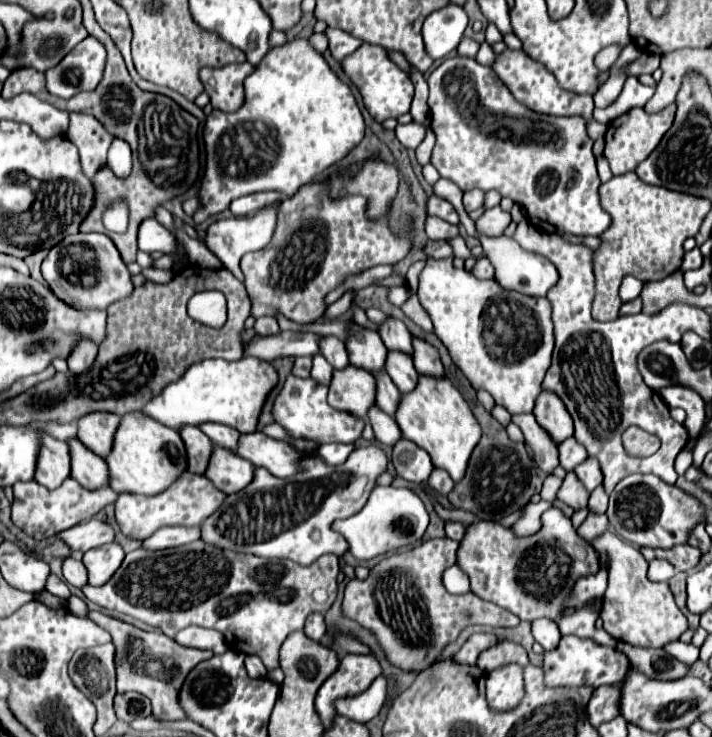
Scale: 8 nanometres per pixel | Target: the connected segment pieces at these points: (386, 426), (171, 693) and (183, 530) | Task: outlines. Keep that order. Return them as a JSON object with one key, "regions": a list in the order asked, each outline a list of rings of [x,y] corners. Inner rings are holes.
{"regions":[[[[375,407],[375,411],[371,411],[369,415],[369,423],[373,425],[373,431],[375,431],[375,439],[381,443],[381,445],[387,445],[387,447],[393,447],[403,435],[399,431],[399,425],[393,417],[389,415],[383,415],[383,411],[379,411]]],[[[89,611],[89,617],[113,635],[113,643],[115,643],[117,653],[119,653],[119,661],[115,661],[117,663],[117,693],[141,691],[147,699],[151,699],[155,719],[159,719],[159,721],[185,721],[187,713],[183,711],[183,707],[179,703],[181,687],[183,687],[191,667],[209,659],[213,653],[183,647],[163,633],[141,631],[141,629],[137,629],[125,621],[107,617],[99,611]],[[129,647],[139,647],[135,661],[129,661]]],[[[161,527],[141,543],[143,549],[169,549],[199,539],[199,527]]]]}

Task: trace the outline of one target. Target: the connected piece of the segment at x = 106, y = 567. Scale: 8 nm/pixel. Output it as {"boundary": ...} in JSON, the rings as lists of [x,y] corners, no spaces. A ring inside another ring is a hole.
{"boundary":[[[107,543],[101,547],[89,549],[83,555],[83,565],[87,567],[87,573],[89,573],[89,585],[95,585],[95,587],[105,585],[111,579],[111,575],[119,569],[123,557],[125,553],[117,543]]]}

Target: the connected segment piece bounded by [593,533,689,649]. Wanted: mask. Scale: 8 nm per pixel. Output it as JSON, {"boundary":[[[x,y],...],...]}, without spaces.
{"boundary":[[[605,533],[601,537],[597,537],[593,541],[593,547],[597,551],[605,551],[609,561],[607,561],[607,571],[609,571],[609,587],[603,595],[603,611],[601,611],[601,619],[603,619],[603,629],[617,641],[635,645],[635,647],[665,647],[671,641],[679,641],[679,637],[689,629],[687,625],[687,617],[679,611],[679,607],[675,605],[673,593],[669,591],[667,583],[653,583],[647,579],[647,561],[645,557],[639,553],[637,547],[625,543],[623,539],[619,539],[615,533]]]}

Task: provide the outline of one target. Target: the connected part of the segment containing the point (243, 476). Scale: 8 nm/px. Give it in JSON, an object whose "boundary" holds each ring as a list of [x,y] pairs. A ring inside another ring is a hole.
{"boundary":[[[221,447],[215,449],[215,455],[211,455],[211,467],[207,469],[207,479],[219,487],[225,495],[239,493],[245,489],[255,475],[255,467],[241,459],[233,451],[223,451]]]}

